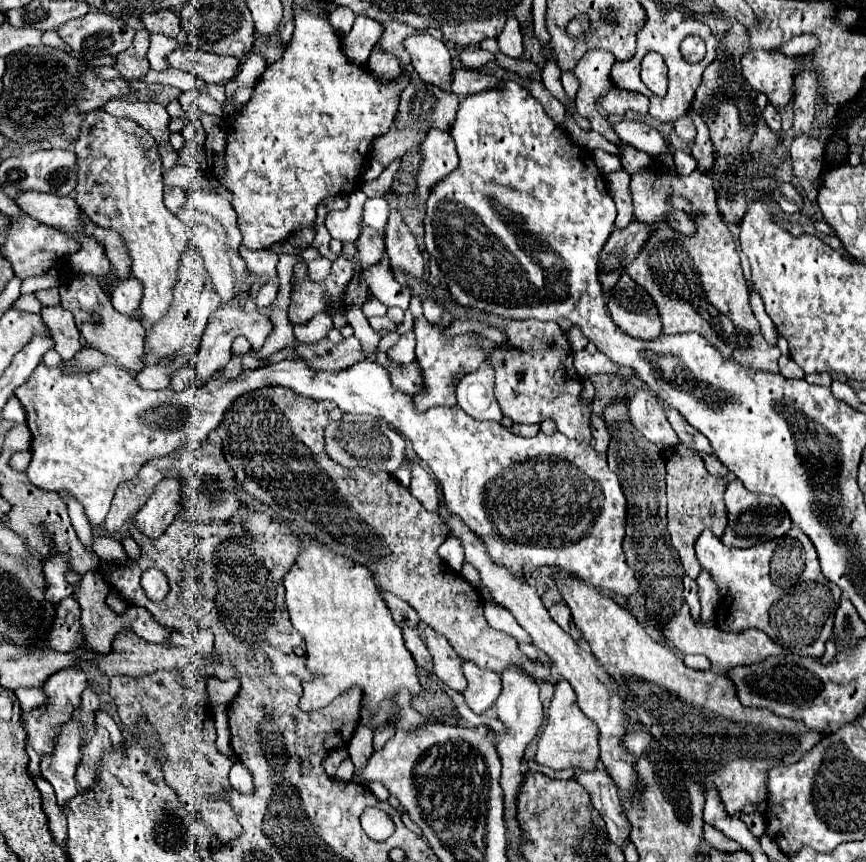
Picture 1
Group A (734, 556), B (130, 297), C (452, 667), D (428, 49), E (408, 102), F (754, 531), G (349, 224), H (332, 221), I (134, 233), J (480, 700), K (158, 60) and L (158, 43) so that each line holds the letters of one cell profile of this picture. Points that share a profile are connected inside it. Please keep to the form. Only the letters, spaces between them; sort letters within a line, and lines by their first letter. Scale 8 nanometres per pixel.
A
B
C
D
E
F
G H
I
J
K L

